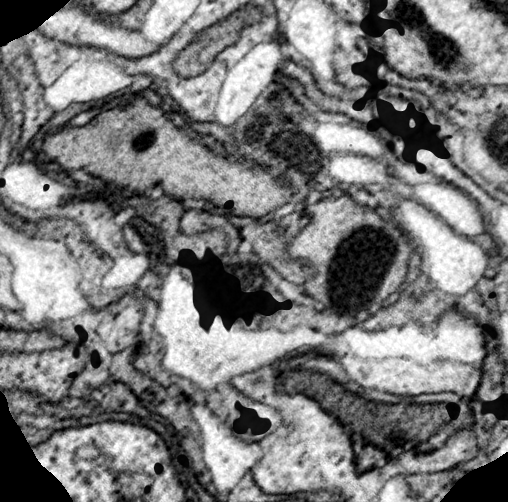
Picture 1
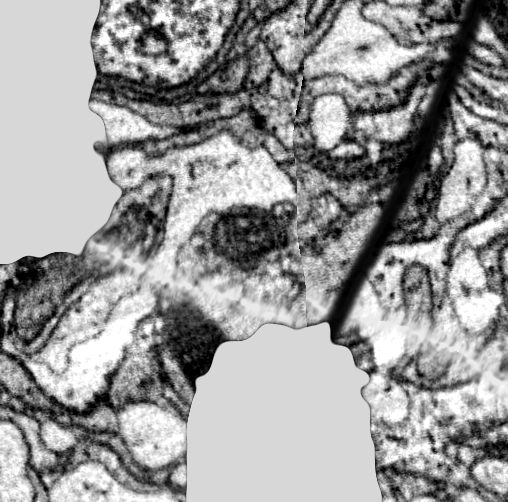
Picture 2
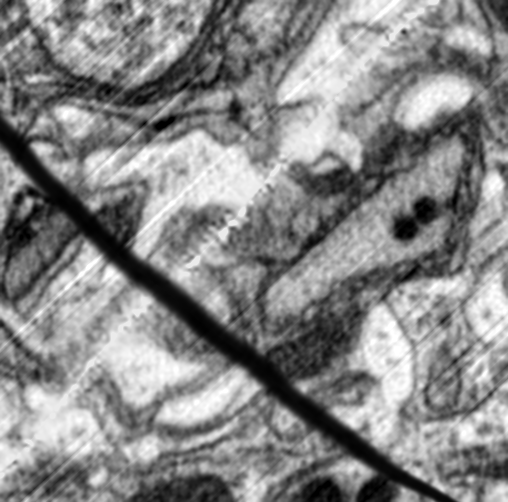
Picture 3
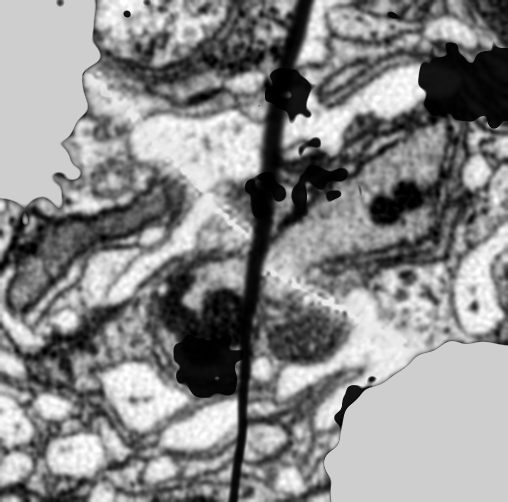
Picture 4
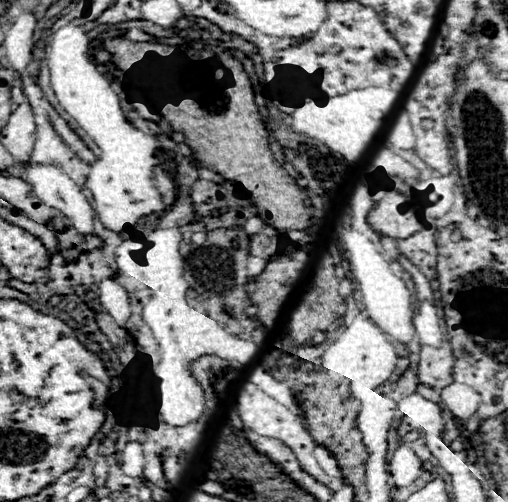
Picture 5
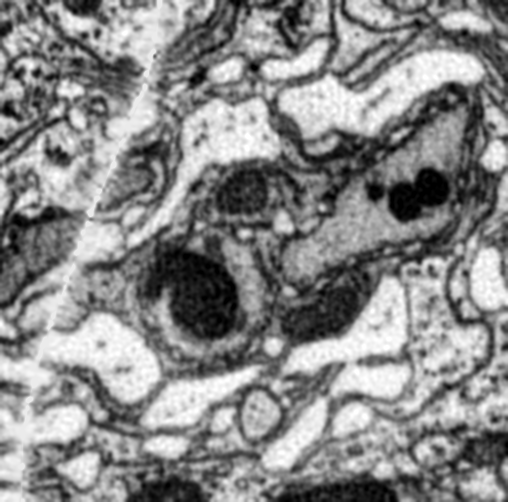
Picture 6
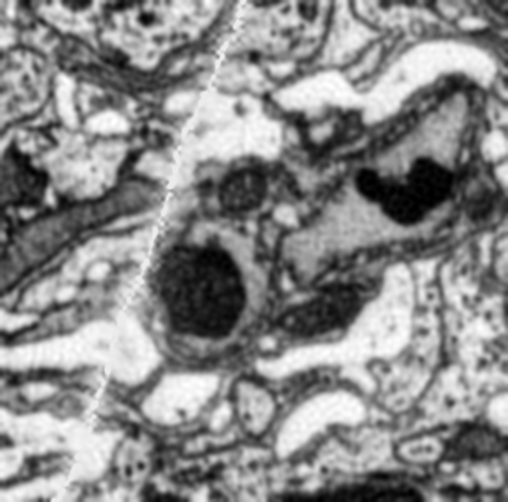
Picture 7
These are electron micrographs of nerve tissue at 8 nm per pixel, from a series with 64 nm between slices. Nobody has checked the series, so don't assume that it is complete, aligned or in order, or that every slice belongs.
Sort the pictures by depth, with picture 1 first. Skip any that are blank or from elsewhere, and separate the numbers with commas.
1, 2, 3, 4, 5, 6, 7

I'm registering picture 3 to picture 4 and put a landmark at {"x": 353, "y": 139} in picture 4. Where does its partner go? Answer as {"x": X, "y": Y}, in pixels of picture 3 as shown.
{"x": 375, "y": 151}

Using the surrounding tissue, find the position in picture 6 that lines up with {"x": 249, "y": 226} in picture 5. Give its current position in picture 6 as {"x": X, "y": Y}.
{"x": 283, "y": 230}

